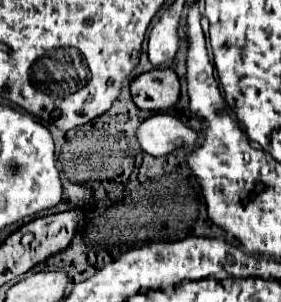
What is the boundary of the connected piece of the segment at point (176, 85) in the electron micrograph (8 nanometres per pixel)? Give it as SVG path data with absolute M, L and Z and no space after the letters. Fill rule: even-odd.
M154 68L130 82L130 94L140 110L166 110L180 98L180 82L174 70Z

